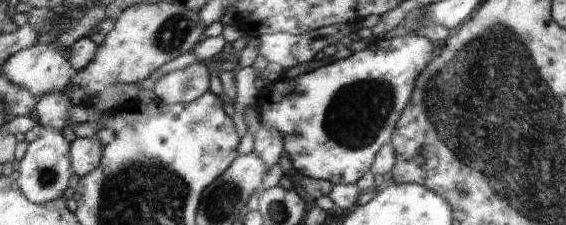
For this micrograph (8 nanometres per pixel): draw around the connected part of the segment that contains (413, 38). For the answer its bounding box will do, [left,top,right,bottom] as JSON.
[255,33,435,185]

